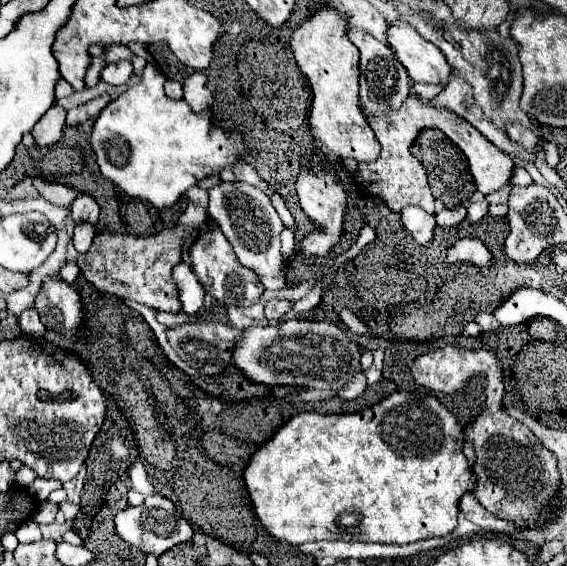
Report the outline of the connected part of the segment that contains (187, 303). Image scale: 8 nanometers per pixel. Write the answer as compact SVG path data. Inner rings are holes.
M180 262L180 266L174 268L174 276L176 276L178 290L180 290L182 310L188 316L194 316L204 306L204 288L196 280L194 272L190 270L190 266L186 262Z

